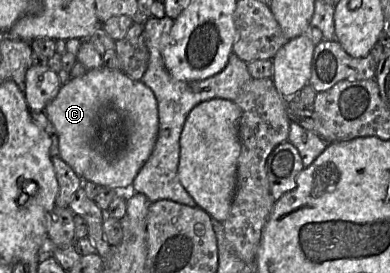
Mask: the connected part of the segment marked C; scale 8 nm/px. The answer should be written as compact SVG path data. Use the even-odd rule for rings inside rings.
M105 68L88 70L83 76L74 78L62 86L58 95L43 112L56 130L59 140L58 157L65 161L83 181L91 181L112 189L132 185L154 149L159 129L158 105L153 91L141 80L134 81L122 71ZM107 107L117 110L121 119L110 126L102 126L100 113Z

